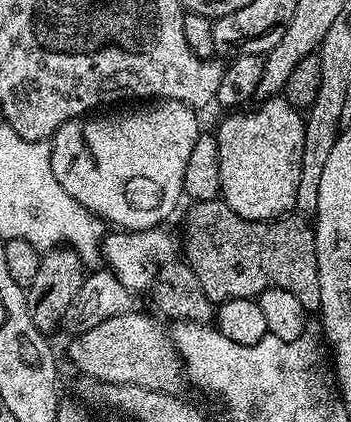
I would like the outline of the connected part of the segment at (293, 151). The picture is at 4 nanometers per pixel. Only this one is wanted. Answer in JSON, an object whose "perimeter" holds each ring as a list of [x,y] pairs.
{"perimeter":[[[268,96],[263,101],[257,110],[229,113],[232,115],[222,119],[220,127],[215,127],[214,130],[218,144],[220,198],[231,210],[238,212],[238,216],[255,222],[270,222],[287,215],[296,205],[298,180],[302,176],[305,115],[297,107],[290,105],[283,96]]]}

